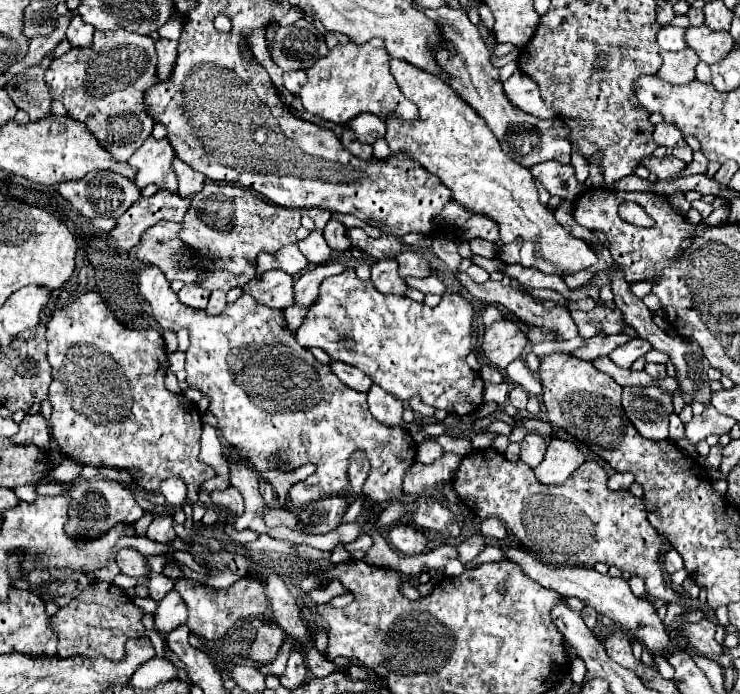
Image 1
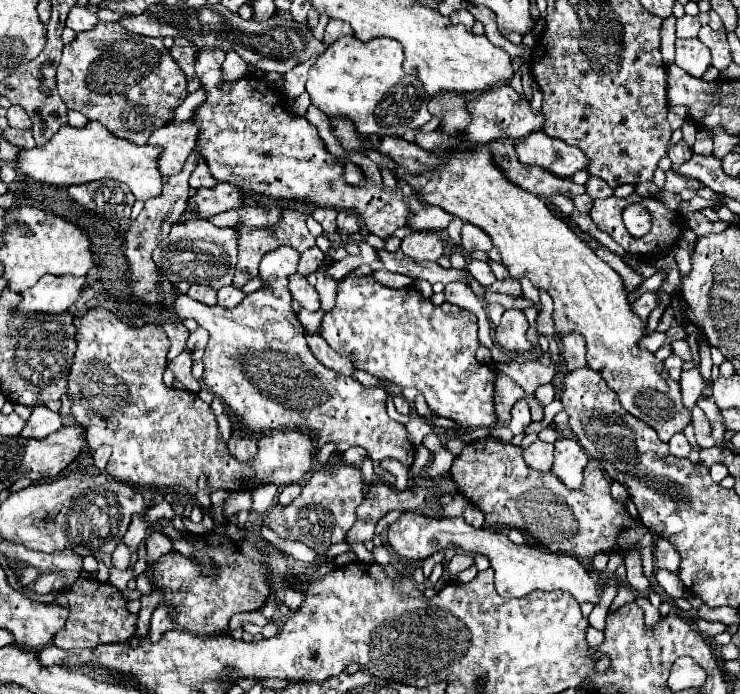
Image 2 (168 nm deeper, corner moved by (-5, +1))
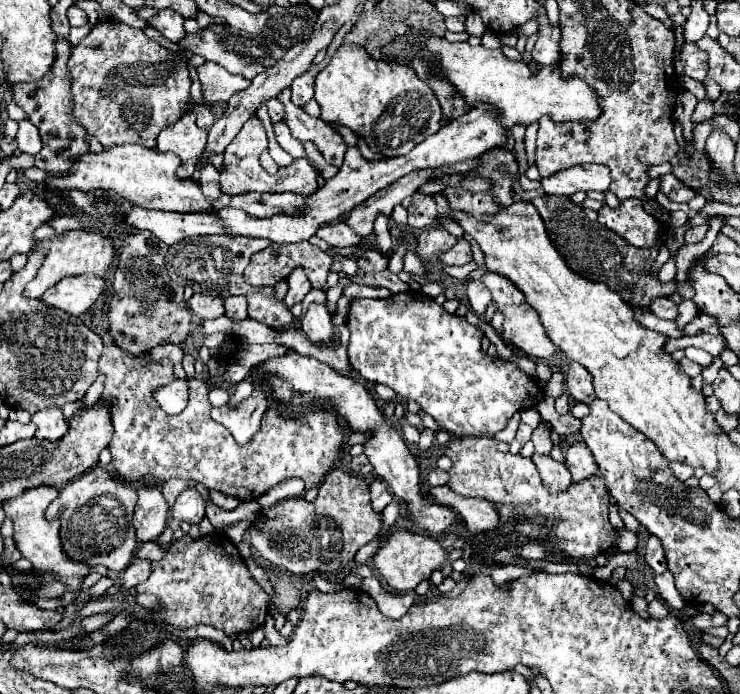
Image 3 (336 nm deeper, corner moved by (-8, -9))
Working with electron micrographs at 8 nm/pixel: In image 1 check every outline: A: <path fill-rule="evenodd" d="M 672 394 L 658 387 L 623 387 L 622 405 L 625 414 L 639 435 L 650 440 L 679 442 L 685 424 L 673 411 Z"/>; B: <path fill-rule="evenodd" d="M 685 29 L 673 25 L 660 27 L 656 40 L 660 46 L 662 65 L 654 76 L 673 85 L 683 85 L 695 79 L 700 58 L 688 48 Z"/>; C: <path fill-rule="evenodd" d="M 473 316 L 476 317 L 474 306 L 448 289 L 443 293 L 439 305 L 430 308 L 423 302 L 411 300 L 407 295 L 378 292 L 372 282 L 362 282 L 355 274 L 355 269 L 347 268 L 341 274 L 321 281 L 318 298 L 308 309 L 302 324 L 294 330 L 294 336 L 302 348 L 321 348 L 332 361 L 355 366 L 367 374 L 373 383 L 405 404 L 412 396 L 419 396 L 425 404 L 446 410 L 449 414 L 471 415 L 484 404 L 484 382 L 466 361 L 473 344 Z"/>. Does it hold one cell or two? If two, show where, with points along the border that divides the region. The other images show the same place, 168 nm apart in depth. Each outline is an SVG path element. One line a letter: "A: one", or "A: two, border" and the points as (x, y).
A: two, border (673, 411), (668, 417), (668, 438)
B: two, border (687, 47), (679, 51), (660, 49)
C: one

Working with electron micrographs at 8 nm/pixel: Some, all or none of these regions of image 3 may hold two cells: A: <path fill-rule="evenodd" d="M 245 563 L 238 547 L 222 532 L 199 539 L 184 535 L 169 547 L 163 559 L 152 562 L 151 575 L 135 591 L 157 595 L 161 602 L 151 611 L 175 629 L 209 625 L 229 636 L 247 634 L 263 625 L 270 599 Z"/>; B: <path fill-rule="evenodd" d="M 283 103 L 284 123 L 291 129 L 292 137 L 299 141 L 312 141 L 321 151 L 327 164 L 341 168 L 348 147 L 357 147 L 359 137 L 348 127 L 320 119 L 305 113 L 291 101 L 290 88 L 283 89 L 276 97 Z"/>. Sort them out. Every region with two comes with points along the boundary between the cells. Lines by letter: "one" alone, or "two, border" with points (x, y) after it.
A: one
B: two, border (334, 124), (341, 136), (347, 147)

